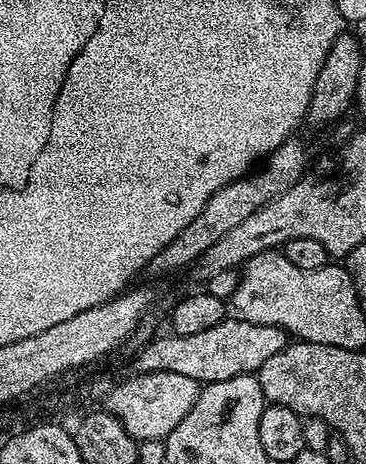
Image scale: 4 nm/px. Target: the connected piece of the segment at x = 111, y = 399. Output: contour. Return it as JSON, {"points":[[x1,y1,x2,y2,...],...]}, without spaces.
{"points":[[135,372,128,380,121,381,116,388,114,385,106,393,105,408,121,421,135,440,166,441,177,422,181,422,181,418,185,418,185,414,193,410,193,402,197,402,200,387,198,380,185,378,185,374]]}

